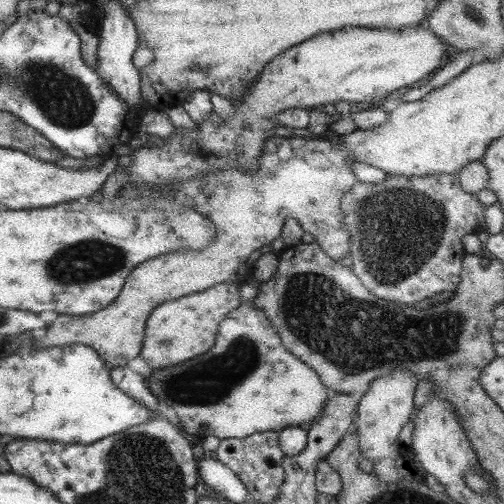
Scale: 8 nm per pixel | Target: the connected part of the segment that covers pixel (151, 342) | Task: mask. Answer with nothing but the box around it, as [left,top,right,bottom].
[141,283,240,370]

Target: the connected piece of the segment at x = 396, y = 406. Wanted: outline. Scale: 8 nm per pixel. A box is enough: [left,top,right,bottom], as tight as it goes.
[353,370,418,483]

